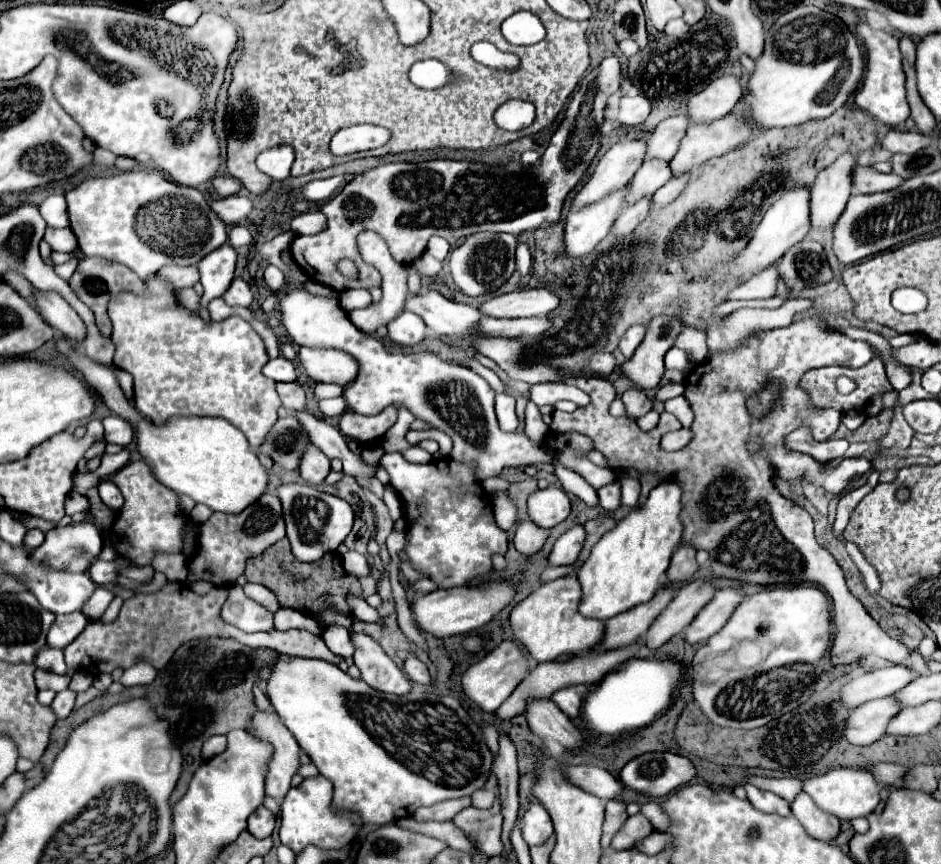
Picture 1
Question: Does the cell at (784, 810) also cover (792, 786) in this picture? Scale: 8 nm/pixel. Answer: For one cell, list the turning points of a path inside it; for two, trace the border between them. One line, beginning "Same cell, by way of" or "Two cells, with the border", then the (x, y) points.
Two cells, with the border (747, 783), (753, 784), (756, 788), (768, 792), (773, 792), (774, 794), (776, 794), (776, 796), (781, 796), (784, 800), (787, 800), (790, 803)

